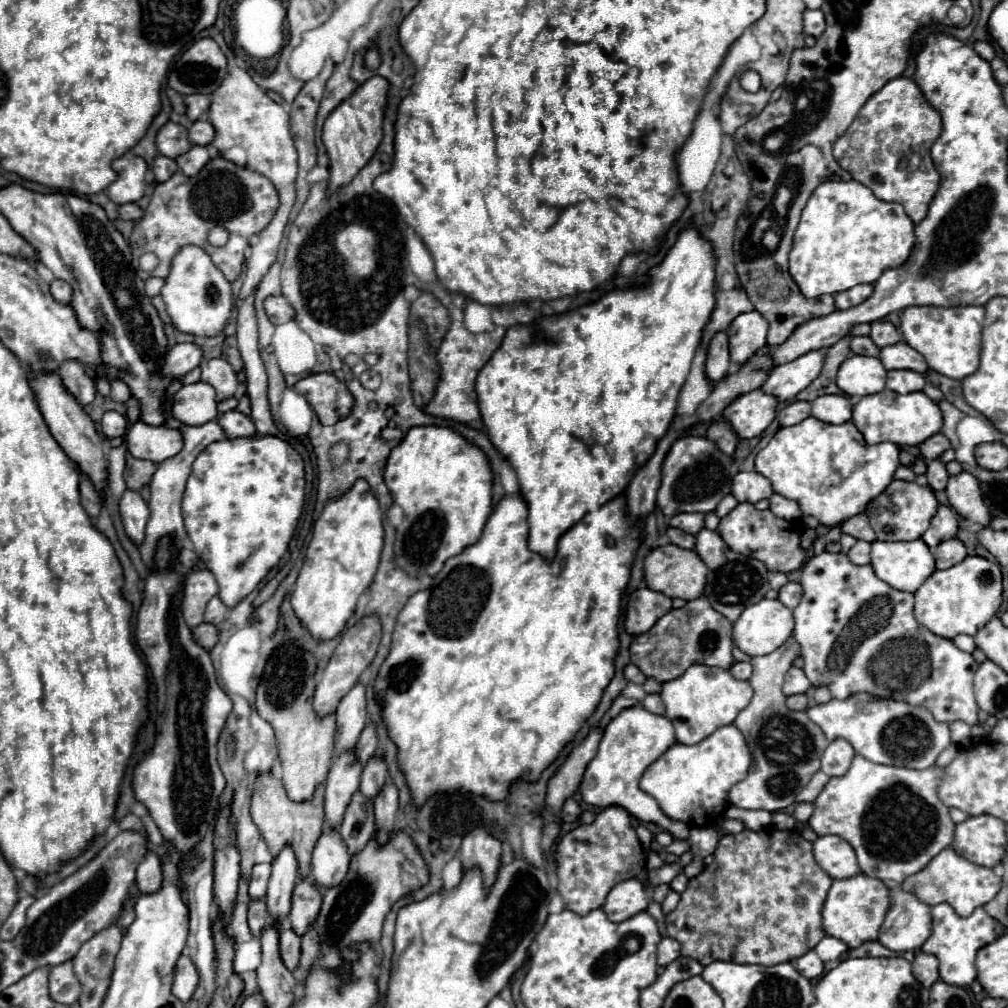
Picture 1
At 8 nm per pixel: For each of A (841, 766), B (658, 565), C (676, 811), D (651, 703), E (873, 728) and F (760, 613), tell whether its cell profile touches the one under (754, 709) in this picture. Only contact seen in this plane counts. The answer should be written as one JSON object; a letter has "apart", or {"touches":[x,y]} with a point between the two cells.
{"A":{"touches":[822,755]},"B":"apart","C":{"touches":[751,759]},"D":"apart","E":{"touches":[817,725]},"F":{"touches":[774,649]}}

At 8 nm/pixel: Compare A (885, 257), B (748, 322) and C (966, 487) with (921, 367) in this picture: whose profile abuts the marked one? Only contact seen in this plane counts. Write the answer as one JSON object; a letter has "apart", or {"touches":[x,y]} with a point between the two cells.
{"A":"apart","B":"apart","C":"apart"}

